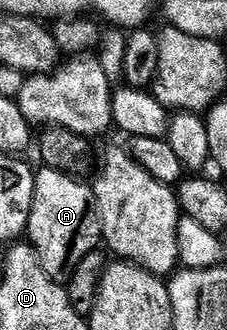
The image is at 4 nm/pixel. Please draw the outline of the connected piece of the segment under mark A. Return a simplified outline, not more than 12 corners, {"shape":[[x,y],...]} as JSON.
{"shape":[[43,168],[26,237],[63,284],[100,249],[94,189]]}

